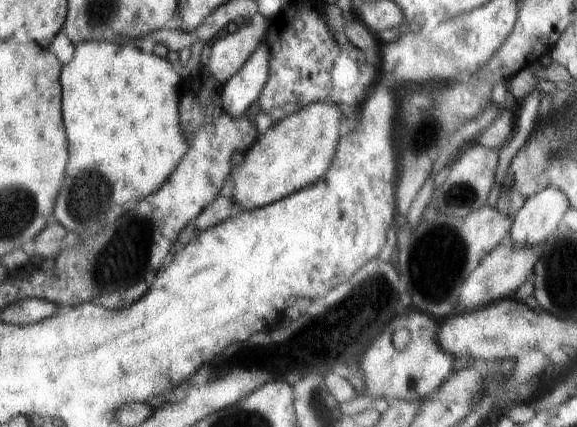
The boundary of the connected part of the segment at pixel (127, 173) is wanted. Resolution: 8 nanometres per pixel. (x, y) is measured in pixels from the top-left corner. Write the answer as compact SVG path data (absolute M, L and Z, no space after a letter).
M85 41L75 45L73 59L61 67L63 119L67 127L69 161L55 200L54 216L66 231L85 231L113 207L135 207L137 199L159 189L183 161L189 143L177 121L183 79L167 58L143 53L123 42Z

